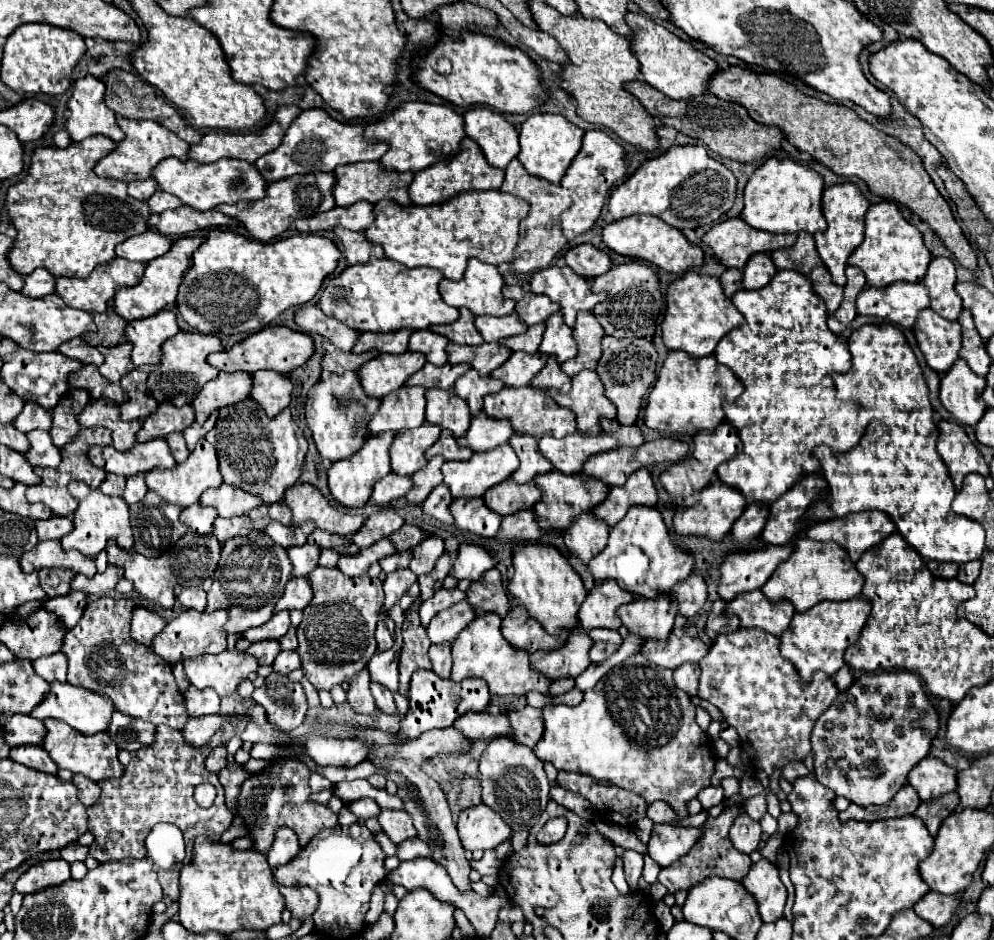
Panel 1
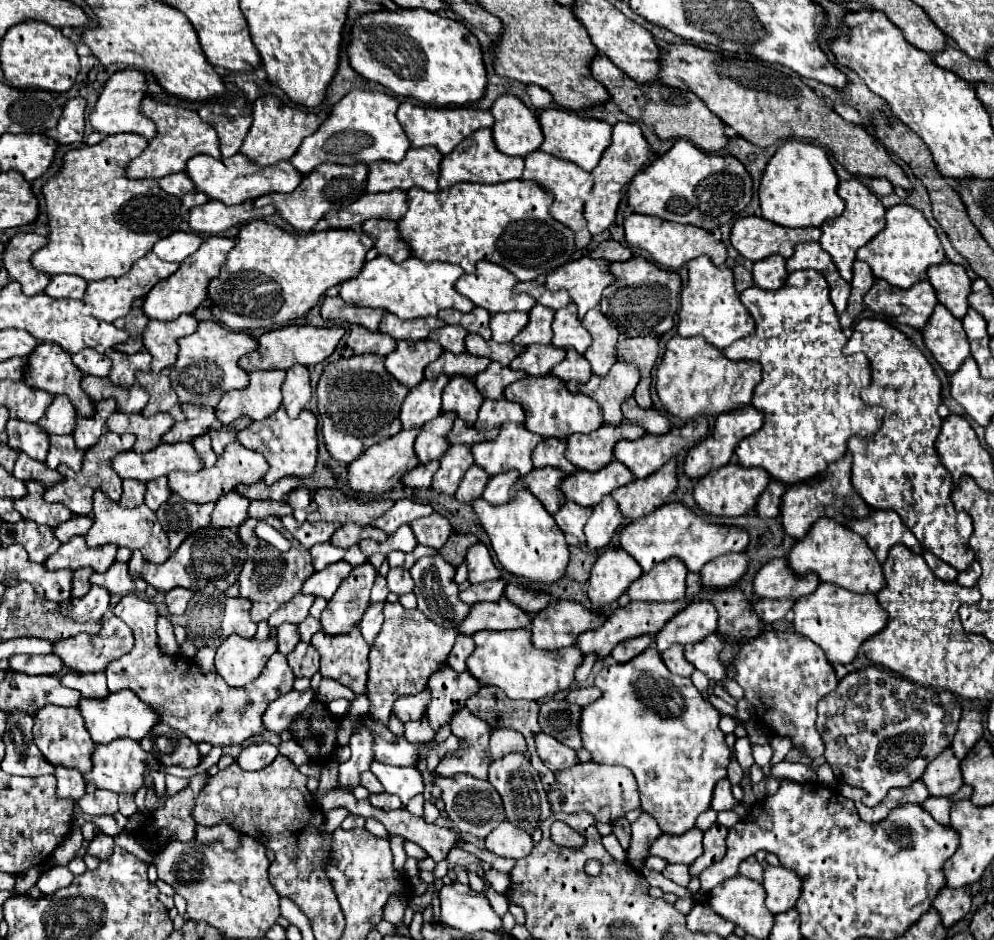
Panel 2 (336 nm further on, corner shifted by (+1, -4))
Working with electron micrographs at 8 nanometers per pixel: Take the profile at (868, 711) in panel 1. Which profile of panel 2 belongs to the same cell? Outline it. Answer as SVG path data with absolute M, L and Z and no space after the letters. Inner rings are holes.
M866 667L862 671L848 673L838 687L822 697L818 703L816 729L824 741L824 757L832 767L838 783L864 789L868 793L866 805L876 807L892 787L906 787L918 781L928 767L946 747L950 747L952 737L960 719L960 703L954 693L942 693L942 689L922 689L920 685L910 685L894 673L886 673L880 667Z

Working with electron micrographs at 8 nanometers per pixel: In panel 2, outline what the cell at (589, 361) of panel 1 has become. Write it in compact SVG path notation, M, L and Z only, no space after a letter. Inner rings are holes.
M596 307L584 315L582 325L592 335L592 345L586 349L584 357L590 361L592 373L598 377L604 377L610 371L610 367L616 363L618 331Z

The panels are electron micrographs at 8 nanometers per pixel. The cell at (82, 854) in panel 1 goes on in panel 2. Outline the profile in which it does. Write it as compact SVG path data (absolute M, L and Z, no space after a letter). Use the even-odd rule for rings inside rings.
M98 833L88 845L88 855L94 855L98 859L108 859L112 855L112 849L114 849L114 839L110 835Z

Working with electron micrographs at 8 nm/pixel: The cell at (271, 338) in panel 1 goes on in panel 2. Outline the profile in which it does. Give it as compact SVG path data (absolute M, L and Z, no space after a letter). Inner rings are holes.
M282 327L268 331L258 337L258 347L250 353L246 353L238 365L244 371L258 371L258 369L290 369L292 365L316 365L330 357L342 339L344 329L342 327L330 327L330 329L318 329L318 327Z

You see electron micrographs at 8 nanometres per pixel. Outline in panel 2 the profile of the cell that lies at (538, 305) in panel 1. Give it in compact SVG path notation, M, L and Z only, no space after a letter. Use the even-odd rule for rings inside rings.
M532 285L532 287L528 287L532 293L530 295L534 295L534 299L540 303L540 305L544 305L544 307L550 307L550 309L562 309L562 307L566 307L568 303L570 303L570 295L566 293L566 291L548 291L548 289L544 289L544 287L536 287L536 285Z

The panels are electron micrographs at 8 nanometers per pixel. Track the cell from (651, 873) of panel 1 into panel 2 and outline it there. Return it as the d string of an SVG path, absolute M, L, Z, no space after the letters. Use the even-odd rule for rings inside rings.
M666 865L666 869L662 871L662 875L668 877L668 879L672 879L674 883L678 883L682 887L686 887L688 881L690 881L688 867L684 867L684 865Z

